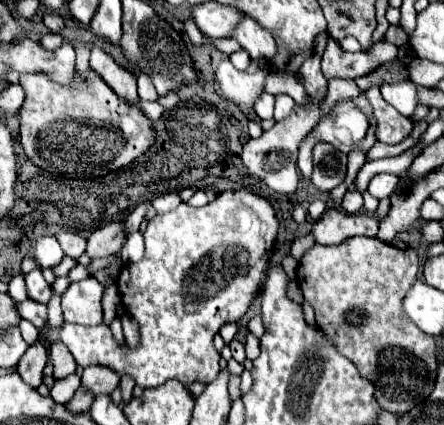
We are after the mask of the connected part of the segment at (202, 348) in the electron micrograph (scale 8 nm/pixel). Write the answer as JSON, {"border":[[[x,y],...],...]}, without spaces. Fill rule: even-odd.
{"border":[[[249,190],[223,192],[213,202],[201,208],[189,204],[179,204],[175,210],[157,214],[149,220],[145,238],[145,256],[135,264],[125,264],[117,278],[117,288],[121,292],[123,306],[131,318],[139,324],[141,342],[137,346],[119,344],[111,334],[107,324],[79,326],[63,322],[63,326],[47,326],[43,330],[43,342],[51,346],[53,342],[63,342],[79,366],[107,366],[119,376],[131,376],[141,388],[155,388],[167,380],[177,380],[183,386],[193,382],[209,384],[219,374],[219,352],[213,348],[213,336],[227,322],[237,322],[249,308],[253,294],[257,292],[263,270],[269,264],[269,254],[279,230],[279,222],[271,204],[265,198],[255,196]]]}

